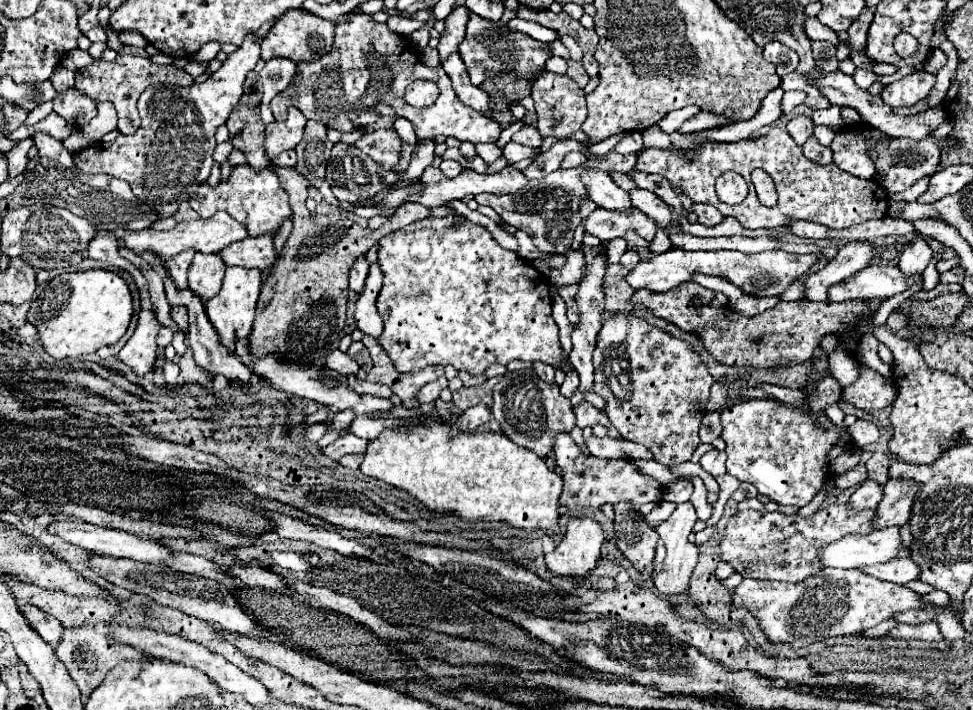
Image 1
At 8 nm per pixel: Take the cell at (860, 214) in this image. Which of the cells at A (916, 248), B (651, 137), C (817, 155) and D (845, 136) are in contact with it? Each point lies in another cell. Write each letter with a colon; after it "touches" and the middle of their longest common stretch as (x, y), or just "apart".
A: apart
B: touches (658, 147)
C: touches (813, 161)
D: touches (849, 173)

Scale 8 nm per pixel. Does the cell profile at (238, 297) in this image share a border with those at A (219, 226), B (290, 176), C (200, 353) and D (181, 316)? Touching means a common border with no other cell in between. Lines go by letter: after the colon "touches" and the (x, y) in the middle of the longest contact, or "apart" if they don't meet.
A: apart
B: touches (254, 310)
C: touches (215, 331)
D: apart

